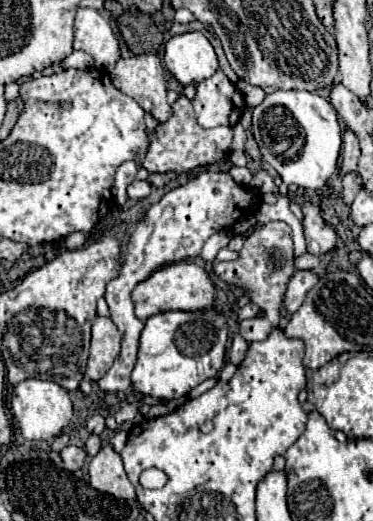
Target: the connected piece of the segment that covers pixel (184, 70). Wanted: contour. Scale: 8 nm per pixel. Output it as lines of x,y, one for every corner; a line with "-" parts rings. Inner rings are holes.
200,31
174,35
166,43
164,63
182,85
196,85
218,69
216,51

